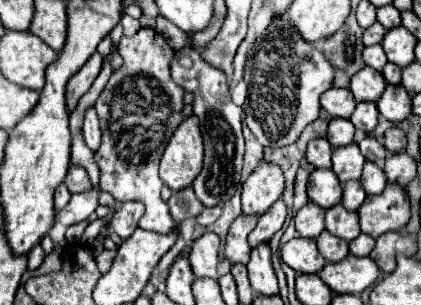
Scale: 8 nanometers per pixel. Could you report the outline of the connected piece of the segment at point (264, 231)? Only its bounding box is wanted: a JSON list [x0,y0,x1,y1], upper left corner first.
[249,200,287,248]

